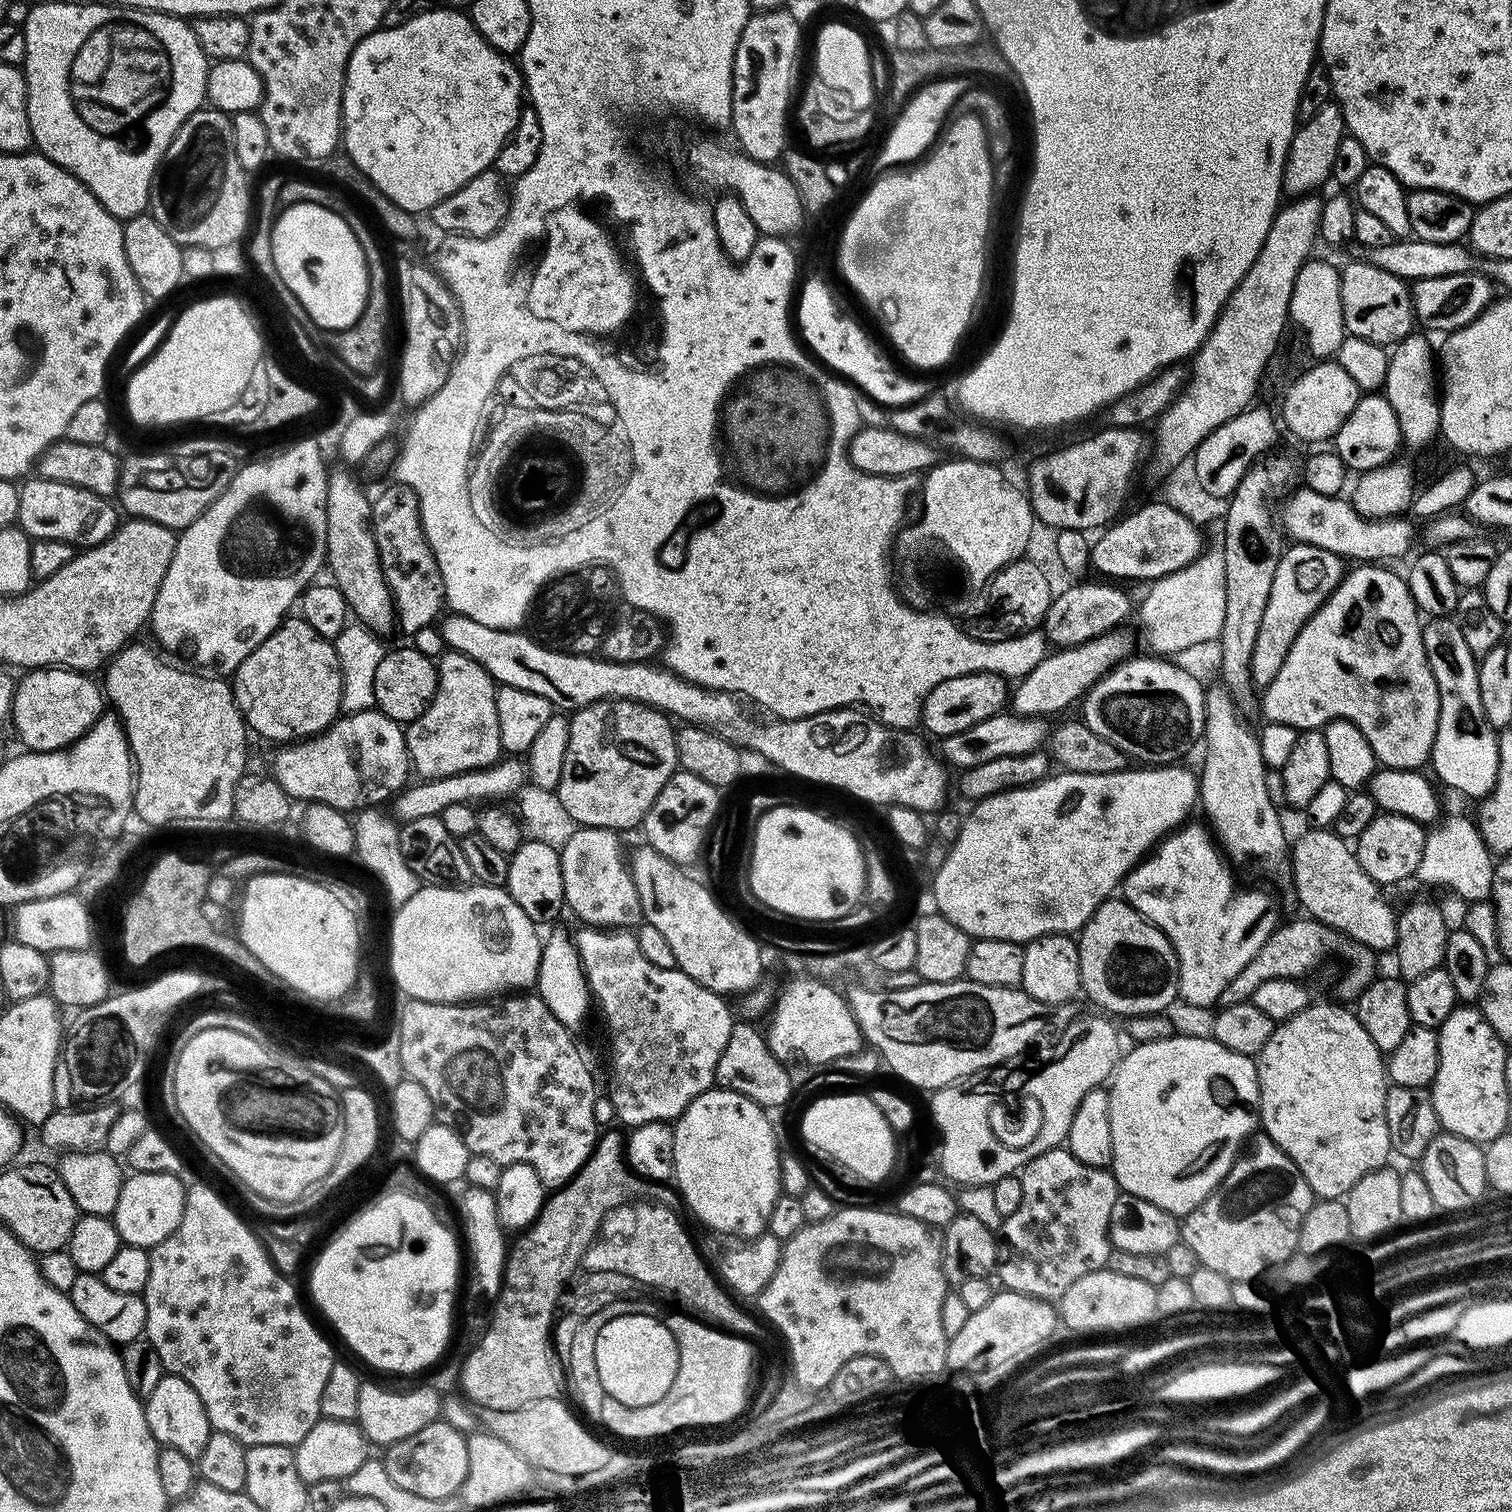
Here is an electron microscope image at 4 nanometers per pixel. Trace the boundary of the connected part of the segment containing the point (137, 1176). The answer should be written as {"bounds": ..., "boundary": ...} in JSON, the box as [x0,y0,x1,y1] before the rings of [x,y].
{"bounds":[110,1172,186,1250],"boundary":[[[132,1172],[127,1177],[118,1194],[118,1206],[110,1217],[116,1225],[118,1234],[124,1244],[151,1250],[158,1242],[166,1242],[178,1222],[182,1222],[184,1213],[184,1193],[186,1184],[174,1172]]]}

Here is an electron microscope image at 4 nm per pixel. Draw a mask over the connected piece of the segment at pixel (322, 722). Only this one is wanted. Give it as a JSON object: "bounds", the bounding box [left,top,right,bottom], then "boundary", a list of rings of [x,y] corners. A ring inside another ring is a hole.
{"bounds":[230,618,343,746],"boundary":[[[303,618],[285,619],[284,623],[278,625],[274,630],[274,634],[270,634],[270,638],[266,638],[266,642],[262,642],[262,646],[258,646],[258,650],[254,650],[254,654],[247,656],[236,668],[230,677],[232,685],[232,693],[236,699],[236,705],[241,714],[244,715],[244,722],[248,725],[253,733],[256,732],[260,736],[265,736],[268,740],[277,740],[277,745],[283,746],[289,742],[299,742],[306,740],[310,736],[319,736],[335,720],[341,715],[340,703],[342,702],[343,692],[343,676],[340,673],[338,654],[335,653],[333,641],[326,639],[322,634],[318,634],[318,630],[314,630],[314,626],[310,626]]]}

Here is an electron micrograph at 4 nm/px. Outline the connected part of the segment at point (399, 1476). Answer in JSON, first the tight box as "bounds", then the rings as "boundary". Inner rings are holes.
{"bounds":[383,1418,470,1498],"boundary":[[[443,1418],[422,1426],[409,1437],[394,1441],[383,1452],[383,1475],[400,1490],[410,1490],[410,1494],[418,1494],[418,1498],[456,1496],[466,1478],[470,1462],[468,1436]]]}

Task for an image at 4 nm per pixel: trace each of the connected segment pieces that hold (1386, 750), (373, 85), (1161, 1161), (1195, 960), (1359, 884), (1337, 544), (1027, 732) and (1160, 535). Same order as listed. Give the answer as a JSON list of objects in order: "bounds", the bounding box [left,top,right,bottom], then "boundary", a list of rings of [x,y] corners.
[{"bounds":[1260,566,1438,770],"boundary":[[[1356,566],[1347,573],[1339,586],[1328,596],[1320,609],[1301,628],[1290,652],[1286,654],[1282,668],[1277,677],[1263,689],[1264,697],[1260,700],[1260,708],[1264,711],[1264,720],[1273,724],[1292,724],[1292,708],[1332,708],[1331,715],[1342,720],[1353,720],[1366,734],[1366,742],[1374,750],[1377,761],[1386,768],[1410,768],[1420,770],[1429,763],[1432,747],[1434,746],[1434,734],[1438,730],[1438,686],[1434,682],[1434,674],[1428,665],[1426,650],[1422,646],[1422,616],[1416,607],[1414,598],[1408,589],[1408,581],[1403,575],[1391,572],[1388,566]]]},{"bounds":[343,6,526,213],"boundary":[[[448,6],[436,8],[433,12],[420,12],[402,26],[381,27],[371,32],[365,40],[358,42],[358,46],[350,54],[348,73],[344,79],[343,151],[356,163],[358,170],[362,170],[362,174],[366,174],[368,180],[374,182],[374,186],[378,186],[382,194],[386,194],[390,202],[402,206],[402,210],[407,212],[427,213],[435,204],[442,202],[442,198],[466,186],[470,178],[489,171],[495,165],[496,156],[502,150],[502,146],[516,129],[522,105],[526,100],[526,89],[519,67],[513,61],[511,64],[508,60],[511,59],[505,53],[494,50],[494,46],[490,46],[490,42],[486,42],[486,38],[478,34],[478,30],[472,25],[471,15],[460,10],[453,10]]]},{"bounds":[1107,1034,1260,1218],"boundary":[[[1173,1034],[1164,1040],[1132,1046],[1129,1052],[1127,1049],[1121,1055],[1116,1071],[1110,1077],[1112,1088],[1107,1089],[1110,1098],[1110,1139],[1114,1141],[1110,1171],[1116,1180],[1117,1189],[1134,1198],[1146,1198],[1146,1202],[1154,1202],[1154,1206],[1159,1206],[1177,1218],[1188,1216],[1198,1206],[1202,1206],[1202,1202],[1206,1202],[1210,1193],[1230,1174],[1237,1156],[1242,1151],[1242,1145],[1260,1128],[1260,1087],[1258,1086],[1258,1070],[1255,1059],[1242,1054],[1234,1054],[1234,1050],[1226,1050],[1226,1046],[1222,1046],[1207,1035],[1204,1036]]]},{"bounds":[1122,823,1282,1008],"boundary":[[[1185,823],[1169,832],[1139,864],[1126,873],[1122,881],[1122,898],[1134,906],[1138,914],[1158,926],[1174,946],[1180,967],[1179,999],[1196,1008],[1208,1008],[1219,1001],[1222,990],[1232,988],[1234,978],[1238,978],[1238,970],[1242,970],[1242,966],[1246,966],[1246,962],[1262,950],[1266,938],[1270,938],[1282,917],[1270,893],[1236,892],[1236,884],[1232,881],[1233,869],[1218,847],[1213,833],[1203,823],[1192,823]]]},{"bounds":[1290,827,1397,954],"boundary":[[[1331,827],[1307,829],[1296,840],[1296,845],[1290,848],[1290,868],[1292,864],[1292,884],[1296,887],[1296,896],[1305,908],[1311,919],[1322,922],[1327,928],[1332,928],[1341,936],[1347,936],[1354,944],[1361,944],[1372,949],[1377,954],[1395,949],[1396,947],[1396,918],[1397,909],[1388,905],[1388,900],[1383,896],[1381,885],[1375,884],[1362,870],[1355,851],[1350,847],[1349,841],[1339,836]]]},{"bounds":[1282,486,1416,562],"boundary":[[[1305,486],[1297,487],[1292,494],[1282,504],[1282,528],[1295,543],[1320,547],[1349,561],[1356,560],[1352,562],[1392,562],[1388,560],[1402,559],[1416,540],[1416,528],[1407,520],[1407,515],[1364,519],[1347,499],[1315,493]]]},{"bounds":[939,710,1050,769],"boundary":[[[1005,710],[998,716],[986,718],[986,722],[978,722],[978,726],[970,726],[970,730],[943,737],[939,741],[939,755],[949,769],[973,768],[982,766],[982,762],[991,762],[994,758],[1039,752],[1045,747],[1049,731],[1050,724],[1047,719],[1038,716],[1018,716]]]},{"bounds":[1090,502,1205,582],"boundary":[[[1163,502],[1144,504],[1130,512],[1107,525],[1091,545],[1090,564],[1104,575],[1101,577],[1115,578],[1120,582],[1151,582],[1182,570],[1182,566],[1194,562],[1205,551],[1201,525],[1172,509],[1170,505]]]}]

